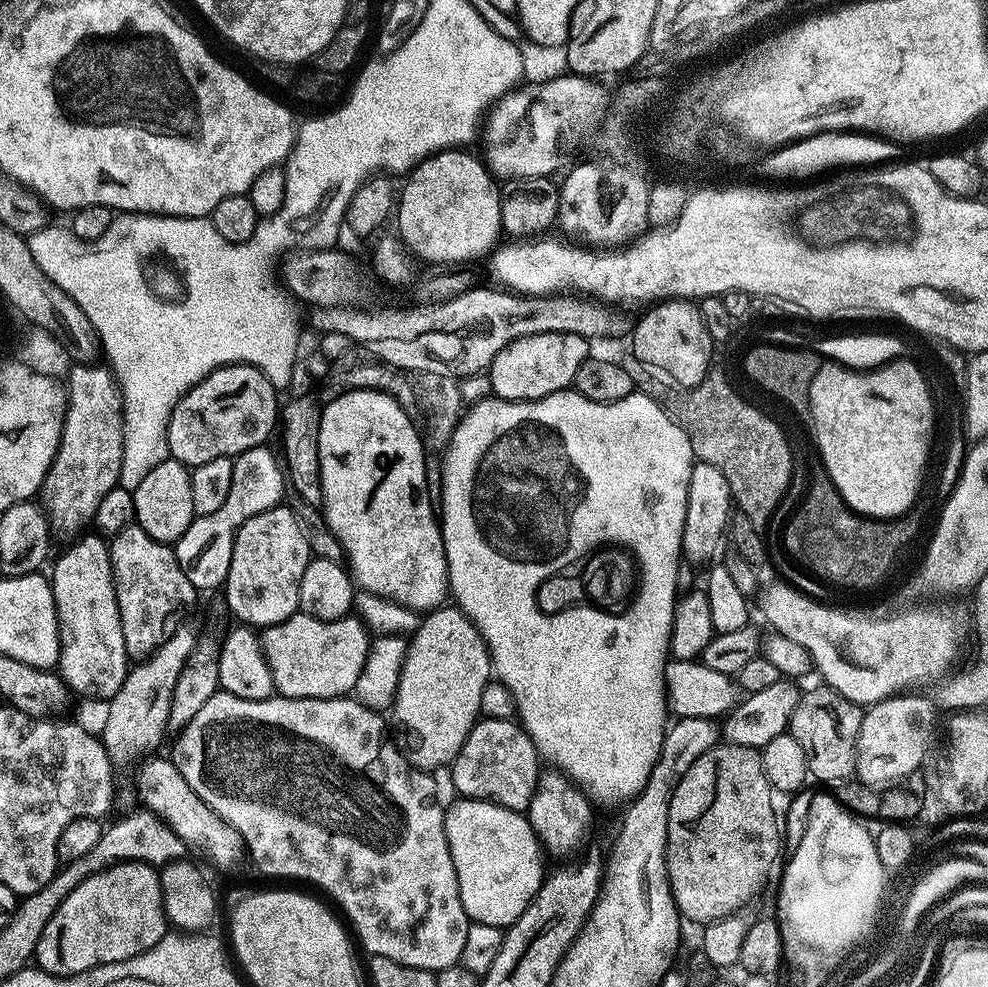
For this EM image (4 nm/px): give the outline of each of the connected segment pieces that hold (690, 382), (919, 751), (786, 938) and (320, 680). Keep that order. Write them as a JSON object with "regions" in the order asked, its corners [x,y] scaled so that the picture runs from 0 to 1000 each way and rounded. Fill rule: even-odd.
{"regions":[[[[689,302],[661,307],[656,314],[645,326],[644,333],[639,333],[639,360],[674,375],[689,394],[705,393],[711,387],[711,378],[723,364],[723,347],[711,326],[707,311],[699,303]]],[[[912,703],[890,709],[874,721],[866,753],[866,786],[874,796],[899,796],[911,792],[935,770],[943,745],[949,740],[949,718],[942,708],[931,703]]],[[[823,805],[811,856],[798,867],[798,876],[789,892],[789,905],[785,908],[783,928],[789,937],[794,963],[814,965],[840,960],[838,969],[842,973],[844,967],[857,970],[865,961],[870,948],[870,928],[878,928],[888,918],[890,888],[895,881],[886,861],[887,848],[879,851],[880,845],[884,843],[874,843],[867,831],[859,831],[857,821],[851,812],[849,815],[842,806]]],[[[303,619],[299,624],[266,637],[267,666],[277,687],[277,698],[289,707],[339,709],[359,698],[362,683],[372,666],[374,641],[364,626],[353,622],[345,628],[323,628]]]]}

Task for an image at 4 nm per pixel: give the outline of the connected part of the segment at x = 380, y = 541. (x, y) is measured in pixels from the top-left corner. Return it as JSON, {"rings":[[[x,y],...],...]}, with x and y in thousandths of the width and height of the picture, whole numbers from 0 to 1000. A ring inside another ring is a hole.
{"rings":[[[361,391],[357,397],[348,397],[340,401],[332,410],[327,410],[324,418],[324,435],[322,436],[322,456],[324,458],[324,483],[326,484],[326,527],[335,542],[345,551],[350,560],[350,571],[358,585],[359,591],[369,600],[378,600],[384,604],[401,607],[405,611],[422,618],[444,616],[454,607],[453,566],[449,556],[449,540],[442,518],[436,515],[432,499],[431,472],[429,471],[429,447],[426,435],[417,431],[417,426],[407,415],[407,411],[392,397],[379,393]]]}

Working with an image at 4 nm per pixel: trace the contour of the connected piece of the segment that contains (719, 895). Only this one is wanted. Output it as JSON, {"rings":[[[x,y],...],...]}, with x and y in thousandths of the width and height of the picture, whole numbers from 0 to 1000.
{"rings":[[[736,752],[726,753],[725,757],[720,758],[715,764],[711,764],[711,768],[706,768],[706,772],[702,772],[702,776],[698,776],[698,780],[694,780],[694,784],[686,792],[686,796],[682,800],[682,804],[678,809],[678,833],[676,834],[676,897],[680,899],[680,908],[684,912],[684,920],[693,933],[701,932],[705,938],[712,938],[718,932],[725,932],[731,928],[737,928],[738,925],[746,923],[753,917],[758,915],[755,911],[757,905],[757,888],[763,881],[763,867],[765,867],[765,857],[767,857],[767,849],[773,843],[773,827],[779,827],[779,817],[783,814],[783,800],[779,797],[775,784],[771,780],[771,768],[769,762],[763,758],[755,756],[747,756],[746,754],[738,754]]]}

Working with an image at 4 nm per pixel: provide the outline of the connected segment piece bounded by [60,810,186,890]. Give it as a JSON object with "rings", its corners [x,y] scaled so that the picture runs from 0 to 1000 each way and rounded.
{"rings":[[[141,822],[115,832],[113,836],[110,834],[106,838],[103,849],[99,849],[98,855],[89,864],[75,869],[75,873],[61,879],[65,884],[65,892],[69,892],[69,900],[75,902],[83,894],[87,894],[87,890],[131,871],[139,871],[142,875],[165,877],[174,874],[175,871],[183,870],[187,866],[188,852],[171,832],[161,827],[159,823]]]}

